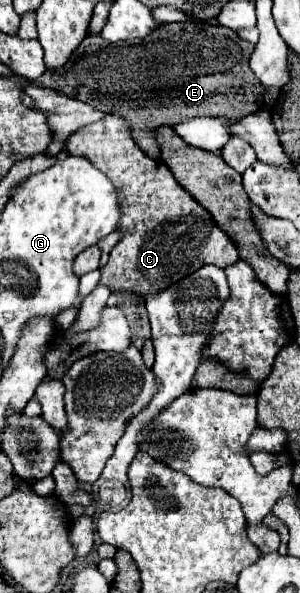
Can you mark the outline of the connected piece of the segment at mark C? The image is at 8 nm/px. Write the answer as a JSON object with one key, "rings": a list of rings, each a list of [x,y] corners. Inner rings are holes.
{"rings":[[[111,114],[95,124],[83,126],[69,138],[67,148],[71,154],[87,156],[95,162],[117,188],[123,214],[119,230],[123,238],[113,248],[101,276],[101,284],[107,284],[113,292],[129,292],[135,286],[137,292],[145,296],[175,284],[205,264],[227,268],[239,260],[237,246],[229,242],[211,214],[175,182],[171,170],[163,166],[163,162],[147,158],[147,154],[135,146],[131,126],[127,126],[123,118]]]}

